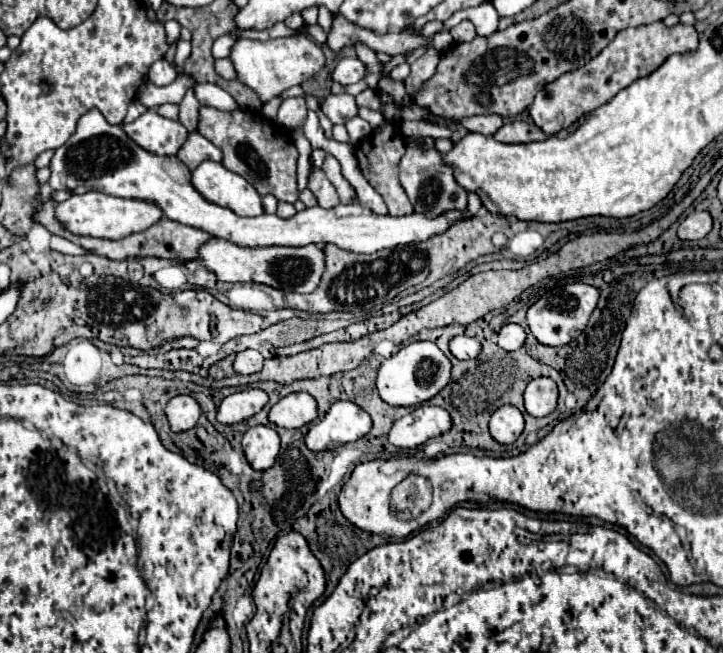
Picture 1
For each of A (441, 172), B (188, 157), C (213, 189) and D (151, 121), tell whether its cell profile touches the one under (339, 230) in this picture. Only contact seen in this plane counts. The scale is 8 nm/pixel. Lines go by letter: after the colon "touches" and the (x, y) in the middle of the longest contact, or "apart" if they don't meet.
A: touches (440, 214)
B: touches (183, 163)
C: touches (219, 204)
D: touches (141, 147)

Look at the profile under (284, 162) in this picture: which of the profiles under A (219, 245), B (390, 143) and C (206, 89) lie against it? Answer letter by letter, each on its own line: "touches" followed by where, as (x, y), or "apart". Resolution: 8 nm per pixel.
A: apart
B: apart
C: touches (218, 108)

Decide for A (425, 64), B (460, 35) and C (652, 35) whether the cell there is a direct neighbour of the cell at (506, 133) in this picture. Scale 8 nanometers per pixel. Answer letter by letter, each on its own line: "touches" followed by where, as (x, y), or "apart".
A: apart
B: apart
C: touches (541, 128)

